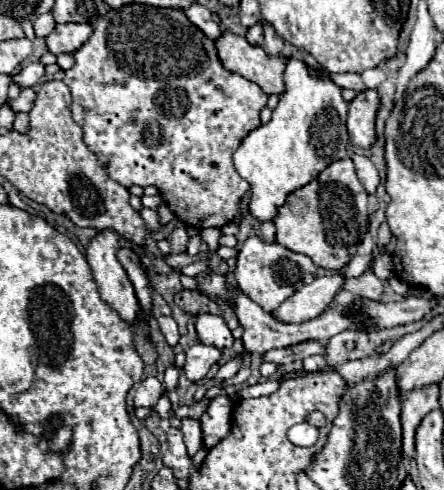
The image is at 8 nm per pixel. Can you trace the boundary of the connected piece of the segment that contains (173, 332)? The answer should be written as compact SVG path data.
M160 316L158 324L160 324L160 330L162 330L168 346L174 348L178 344L178 340L180 340L180 332L178 332L178 326L176 326L174 318L172 316Z

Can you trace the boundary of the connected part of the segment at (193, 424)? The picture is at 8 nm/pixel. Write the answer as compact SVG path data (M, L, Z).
M184 418L182 420L182 434L184 434L184 444L188 448L188 456L192 458L200 448L202 448L202 430L200 422L194 418Z

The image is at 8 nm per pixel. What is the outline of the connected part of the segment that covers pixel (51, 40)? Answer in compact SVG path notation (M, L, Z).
M56 24L54 32L46 38L48 52L52 54L74 54L92 34L90 24Z

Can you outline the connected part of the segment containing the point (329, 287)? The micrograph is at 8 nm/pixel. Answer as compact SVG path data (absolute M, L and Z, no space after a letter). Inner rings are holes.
M338 272L318 276L312 284L296 290L272 316L284 324L302 324L320 316L326 306L332 302L334 294L342 288L344 278Z

